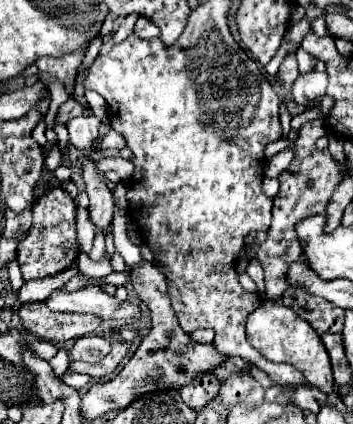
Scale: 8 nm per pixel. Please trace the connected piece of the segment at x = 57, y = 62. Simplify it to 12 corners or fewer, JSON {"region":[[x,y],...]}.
{"region":[[86,50],[64,58],[40,58],[38,70],[54,74],[74,92],[76,70]]}

